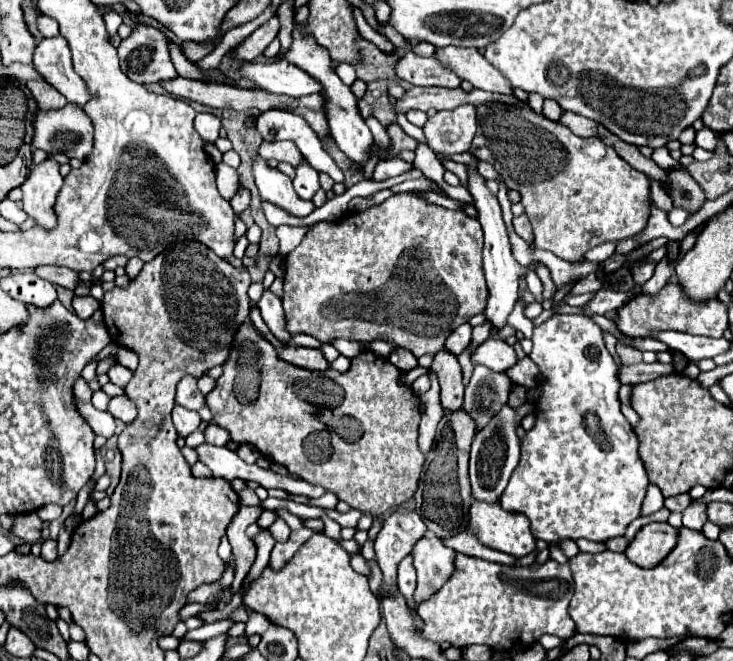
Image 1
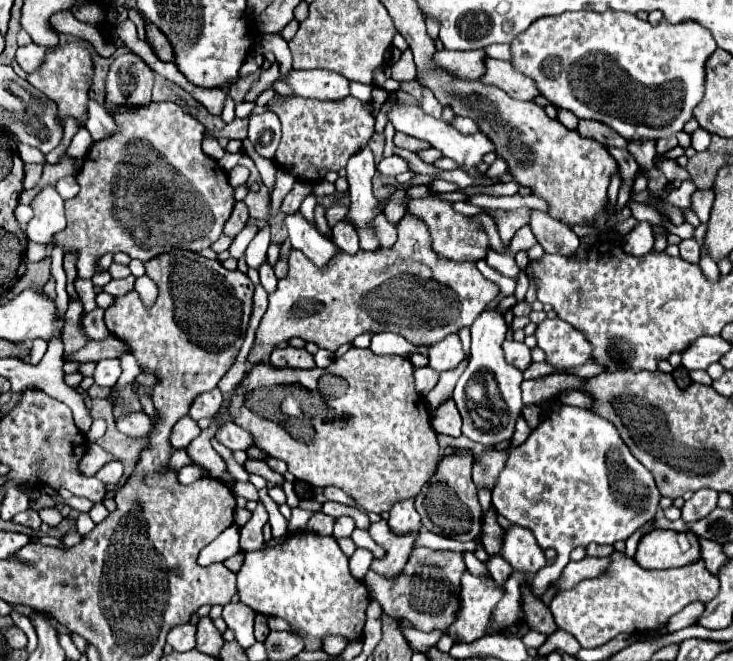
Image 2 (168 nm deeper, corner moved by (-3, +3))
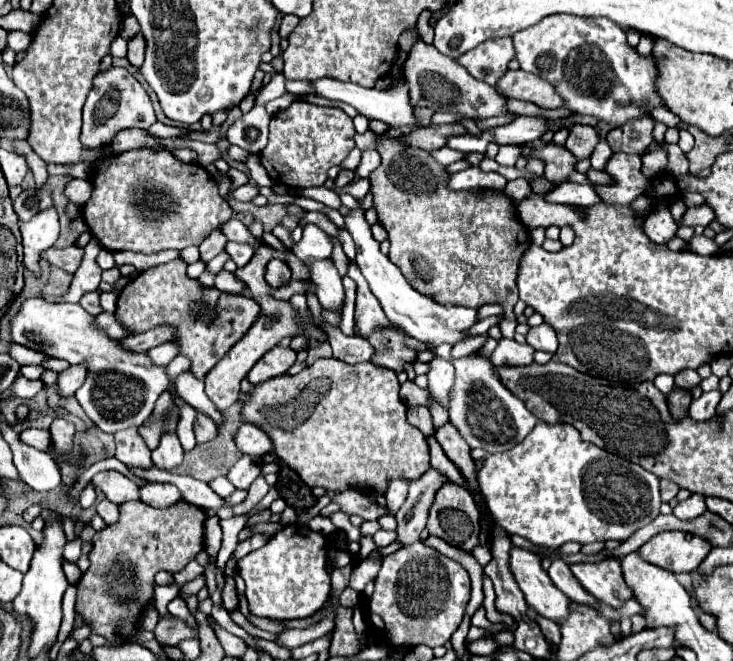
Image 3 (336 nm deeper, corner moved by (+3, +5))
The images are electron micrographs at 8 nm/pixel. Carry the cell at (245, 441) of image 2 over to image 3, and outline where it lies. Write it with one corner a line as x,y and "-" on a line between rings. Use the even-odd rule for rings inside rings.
245,423
239,427
235,443
237,443
239,451
247,453
247,455
265,455
265,453
273,451
273,443
271,443
269,435
253,423

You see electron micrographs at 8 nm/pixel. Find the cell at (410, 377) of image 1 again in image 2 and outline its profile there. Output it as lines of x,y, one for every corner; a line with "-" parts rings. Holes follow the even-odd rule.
447,399
445,403
441,403
431,413
431,421
435,423
433,429
437,433
445,433
445,435
451,435
451,437
459,437
461,435
461,415
459,415
457,405
453,403
453,399

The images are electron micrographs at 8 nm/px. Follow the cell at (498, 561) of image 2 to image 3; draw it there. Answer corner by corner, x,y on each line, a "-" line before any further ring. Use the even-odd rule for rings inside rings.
481,606
475,612
473,617
471,618
471,625
484,628
484,629
489,630
493,633
500,632
505,627
505,624
503,624
503,623
501,623
501,627
497,627
496,624
491,623
486,618
486,611
485,611
485,608
483,606

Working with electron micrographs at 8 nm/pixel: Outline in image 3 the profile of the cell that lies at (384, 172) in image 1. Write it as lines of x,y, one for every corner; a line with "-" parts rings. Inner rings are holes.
367,149
367,151
363,151
361,163
359,163
359,167
357,167
357,175
359,175
359,179
367,177
373,169
379,167
379,163
381,163
381,157
379,157
379,153
377,153
375,149

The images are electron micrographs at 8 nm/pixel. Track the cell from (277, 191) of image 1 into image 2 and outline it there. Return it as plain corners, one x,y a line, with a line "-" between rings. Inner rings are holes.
301,211
285,213
285,227
293,249
303,251
315,265
325,265
335,255
335,245
331,239
325,239
319,229
303,217

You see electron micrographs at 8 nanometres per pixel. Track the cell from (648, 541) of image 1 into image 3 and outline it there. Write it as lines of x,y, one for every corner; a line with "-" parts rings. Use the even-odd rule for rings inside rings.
665,531
647,541
639,553
671,573
689,573
701,565
711,549
713,545
703,537
685,531

